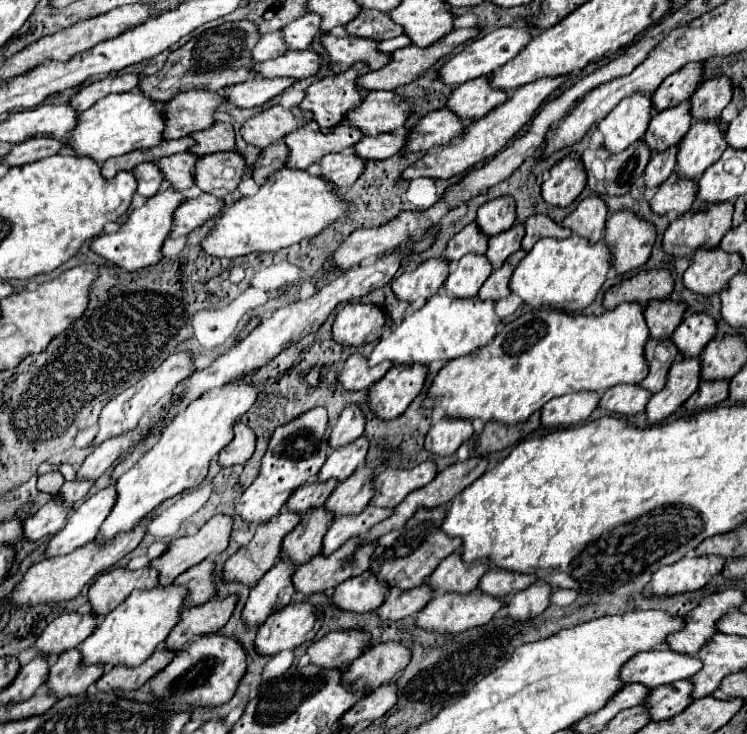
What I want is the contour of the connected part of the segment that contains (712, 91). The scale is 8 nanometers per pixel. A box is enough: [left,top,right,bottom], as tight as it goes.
[691,78,731,122]

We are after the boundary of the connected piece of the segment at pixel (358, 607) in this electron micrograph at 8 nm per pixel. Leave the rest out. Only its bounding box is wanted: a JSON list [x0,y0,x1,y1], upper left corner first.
[331,570,389,614]

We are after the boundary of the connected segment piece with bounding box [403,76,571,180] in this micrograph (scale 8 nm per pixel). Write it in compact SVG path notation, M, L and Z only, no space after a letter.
M555 76L555 78L541 78L535 82L529 82L525 86L521 86L517 92L511 92L509 100L505 104L501 104L499 108L491 110L489 114L485 114L483 118L479 118L477 122L469 124L467 130L463 132L463 138L459 142L453 142L449 146L443 146L439 150L431 150L427 152L427 156L423 156L421 160L417 160L417 164L413 164L411 168L407 168L403 172L405 180L413 180L419 176L429 176L429 178L451 178L455 174L465 172L469 166L491 158L493 154L497 154L499 150L505 148L505 144L535 116L535 112L543 106L543 102L561 86L569 80L571 76Z

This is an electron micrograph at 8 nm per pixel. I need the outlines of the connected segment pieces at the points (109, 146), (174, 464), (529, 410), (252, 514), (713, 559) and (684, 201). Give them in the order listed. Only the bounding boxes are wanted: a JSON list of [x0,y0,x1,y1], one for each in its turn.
[[67,90,167,164],[95,380,257,544],[421,302,649,426],[235,408,329,526],[643,556,725,596],[649,174,695,218]]

